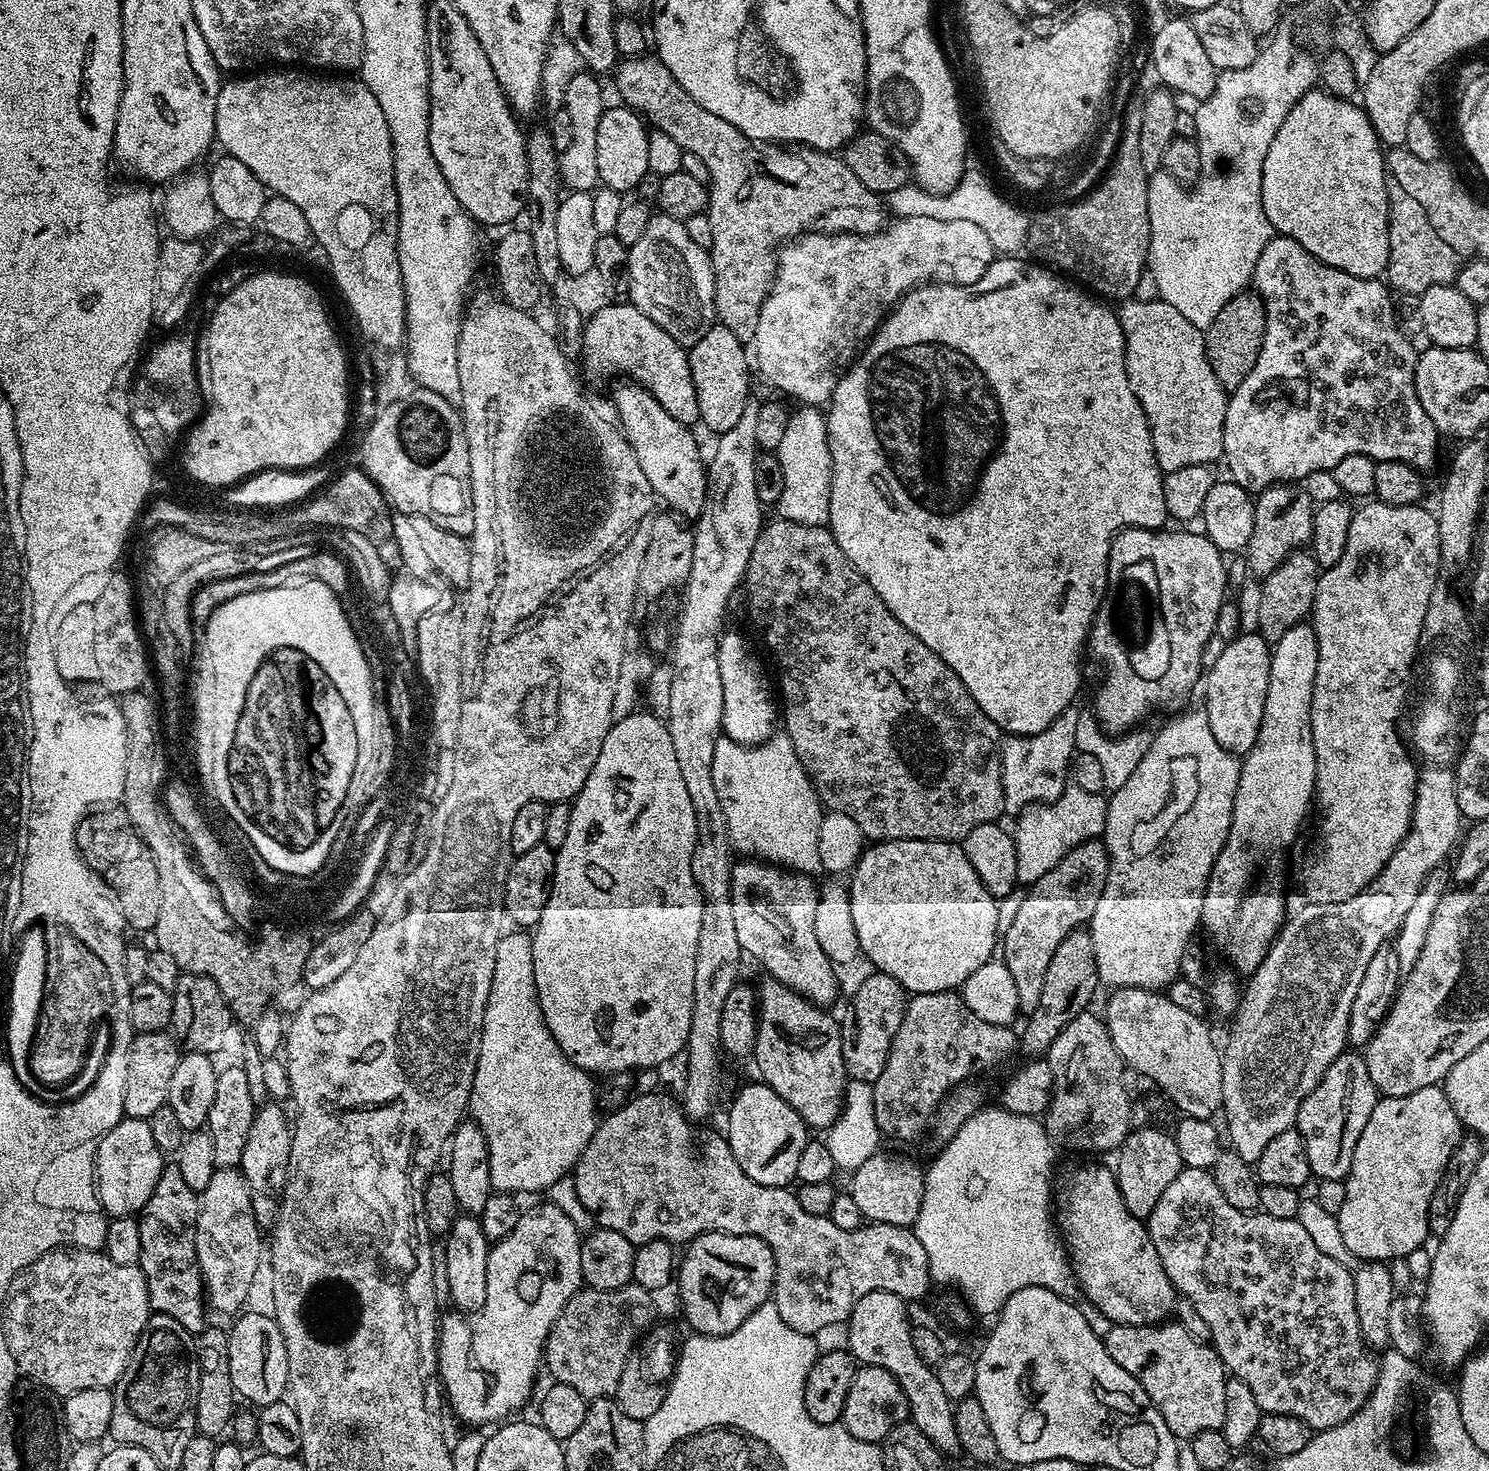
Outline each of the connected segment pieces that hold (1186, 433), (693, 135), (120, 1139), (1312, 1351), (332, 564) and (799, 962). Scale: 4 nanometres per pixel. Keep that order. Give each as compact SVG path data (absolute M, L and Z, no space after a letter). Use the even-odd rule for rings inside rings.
M1129 298L1119 305L1124 331L1126 374L1134 398L1148 419L1154 454L1161 472L1182 470L1182 466L1211 465L1224 455L1224 423L1229 393L1214 378L1206 358L1204 332L1182 318L1166 301Z
M643 54L621 59L614 69L616 92L623 103L633 112L646 118L653 129L661 132L661 137L673 140L683 151L702 158L708 171L708 207L710 230L714 234L710 255L714 270L714 306L719 324L726 326L734 338L751 342L758 330L758 314L772 288L776 276L778 249L785 242L791 242L809 232L850 232L854 236L872 236L885 227L886 209L883 199L872 192L862 182L858 182L854 170L846 162L831 152L820 152L817 148L803 146L781 146L776 142L760 143L751 136L742 134L738 126L730 126L726 118L710 114L703 106L698 106L682 86L666 70L666 66L655 55Z
M131 1118L120 1120L118 1126L95 1141L94 1148L97 1148L94 1155L96 1195L105 1213L112 1218L136 1216L146 1202L150 1202L150 1194L154 1194L154 1186L158 1186L158 1178L166 1163L165 1153L160 1151L158 1142L154 1142L148 1121Z
M1183 1167L1178 1178L1174 1178L1174 1182L1166 1186L1162 1198L1158 1198L1158 1206L1154 1206L1154 1210L1148 1215L1146 1227L1149 1238L1154 1242L1154 1250L1158 1250L1162 1270L1166 1270L1166 1278L1179 1295L1190 1298L1190 1306L1194 1306L1194 1310L1198 1310L1198 1315L1206 1321L1206 1326L1210 1326L1212 1347L1220 1355L1225 1369L1250 1388L1261 1413L1293 1416L1308 1425L1309 1429L1319 1430L1338 1426L1338 1422L1346 1422L1346 1418L1354 1415L1370 1398L1380 1373L1380 1365L1377 1357L1372 1357L1375 1355L1365 1344L1362 1330L1358 1326L1358 1310L1354 1310L1352 1272L1346 1266L1334 1262L1334 1258L1322 1254L1322 1250L1318 1250L1318 1245L1310 1238L1310 1234L1306 1234L1306 1229L1300 1225L1299 1220L1270 1217L1261 1210L1255 1214L1234 1210L1234 1206L1230 1206L1230 1202L1222 1198L1222 1190L1218 1190L1218 1182L1214 1182L1209 1169Z
M327 551L316 552L313 556L304 554L300 561L278 566L274 570L251 572L250 574L242 574L241 576L227 576L225 580L215 580L209 584L203 584L192 596L193 625L203 626L207 624L214 612L220 606L226 606L226 602L230 602L232 598L238 598L242 594L250 594L254 590L274 590L275 588L281 588L287 584L297 583L301 577L320 580L326 586L330 586L330 590L334 590L334 594L346 594L353 591L354 584L352 580L352 584L348 581L348 576L350 578L350 568L346 563L345 557L337 554L335 551Z
M744 858L732 865L732 901L734 902L734 926L738 933L741 953L753 956L773 980L790 986L798 994L817 1006L828 1006L836 996L840 984L836 981L837 969L823 953L814 932L815 910L818 908L818 888L812 885L813 877L801 872L789 871L775 863L757 858Z

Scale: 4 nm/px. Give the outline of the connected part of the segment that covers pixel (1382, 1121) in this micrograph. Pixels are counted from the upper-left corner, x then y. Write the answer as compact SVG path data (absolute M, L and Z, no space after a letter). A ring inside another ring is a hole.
M1426 1086L1422 1090L1414 1090L1414 1094L1402 1094L1401 1096L1386 1096L1377 1099L1374 1110L1370 1110L1370 1118L1366 1121L1366 1127L1362 1130L1362 1138L1358 1138L1358 1146L1354 1146L1354 1158L1352 1165L1348 1171L1348 1175L1344 1180L1346 1186L1346 1202L1342 1206L1339 1214L1340 1229L1342 1230L1342 1239L1346 1241L1346 1247L1350 1249L1350 1254L1356 1256L1360 1262L1393 1262L1392 1260L1405 1258L1412 1251L1425 1247L1426 1241L1429 1239L1428 1219L1426 1218L1426 1210L1430 1210L1430 1194L1434 1194L1434 1190L1438 1186L1438 1182L1442 1178L1442 1174L1446 1170L1446 1166L1450 1162L1450 1158L1454 1154L1454 1150L1460 1144L1462 1139L1462 1125L1458 1114L1454 1114L1454 1106L1450 1106L1450 1098L1446 1098L1443 1087Z

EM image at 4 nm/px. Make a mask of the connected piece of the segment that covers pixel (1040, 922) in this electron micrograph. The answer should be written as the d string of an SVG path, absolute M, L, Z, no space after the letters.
M1103 839L1082 842L1027 889L1028 897L1017 906L1012 921L1009 924L1007 921L1002 932L1002 959L1014 978L1021 1013L1031 1014L1034 1006L1038 1006L1038 998L1042 998L1046 966L1050 966L1054 950L1058 950L1068 935L1091 921L1107 873L1108 851Z

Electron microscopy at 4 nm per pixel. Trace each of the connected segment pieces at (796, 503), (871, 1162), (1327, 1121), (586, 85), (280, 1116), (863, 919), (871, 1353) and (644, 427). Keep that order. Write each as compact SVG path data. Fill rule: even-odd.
M800 406L789 415L788 432L778 442L775 455L780 458L782 466L782 498L778 505L778 516L781 520L793 520L799 524L810 526L827 525L830 514L830 486L832 485L832 459L830 458L830 446L828 445L828 421L825 413L816 406Z
M877 1152L853 1171L850 1194L869 1223L911 1227L921 1209L926 1174L912 1160L898 1154Z
M1346 1050L1322 1074L1322 1082L1310 1090L1310 1094L1302 1102L1296 1115L1294 1125L1306 1142L1306 1158L1310 1158L1310 1170L1316 1180L1344 1180L1340 1172L1332 1172L1336 1168L1336 1156L1340 1156L1340 1124L1344 1124L1344 1084L1348 1084L1348 1068L1356 1068L1356 1059L1361 1053Z
M579 70L564 84L562 106L570 114L570 126L574 134L570 146L559 153L560 182L568 192L592 192L600 184L598 174L598 118L602 118L606 101L604 92L595 75L587 70Z
M275 1102L257 1107L256 1117L250 1126L250 1138L238 1167L250 1186L256 1221L262 1226L275 1225L276 1213L280 1211L280 1198L288 1181L293 1135L294 1128L290 1123L289 1113L287 1116Z
M882 840L863 849L860 860L850 872L850 878L852 878L852 885L847 885L846 891L863 959L868 959L873 964L871 967L875 971L890 974L890 978L897 980L904 988L905 993L951 992L959 989L966 982L966 978L970 978L970 974L974 974L974 970L978 970L978 966L993 959L995 952L992 951L995 948L997 951L998 933L1002 928L1000 912L996 909L998 900L997 897L988 893L986 886L982 886L978 874L974 874L974 866L970 866L964 849L959 843L950 840Z
M871 1292L856 1303L852 1315L846 1321L848 1328L847 1351L861 1365L882 1366L882 1370L890 1370L902 1386L902 1394L906 1394L910 1423L918 1426L930 1442L941 1454L961 1451L957 1431L954 1426L954 1402L942 1390L942 1382L935 1371L918 1358L911 1341L913 1321L908 1321L909 1305L898 1294L889 1292Z
M624 382L616 388L612 396L612 404L616 407L615 419L624 433L629 446L634 450L634 458L638 458L638 466L642 466L642 474L646 474L650 486L657 497L664 500L669 509L681 518L695 518L704 509L707 494L707 478L705 461L700 461L700 448L696 445L693 429L687 424L680 424L654 398L635 382Z

